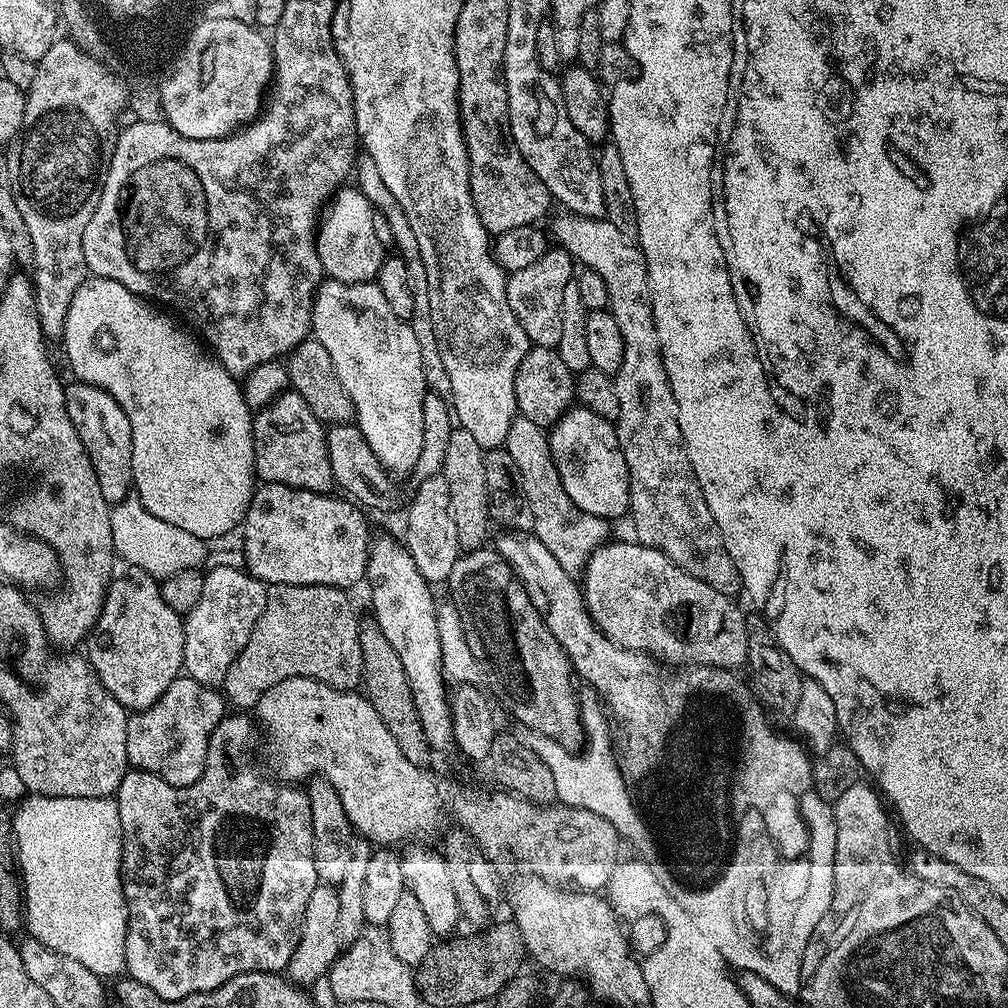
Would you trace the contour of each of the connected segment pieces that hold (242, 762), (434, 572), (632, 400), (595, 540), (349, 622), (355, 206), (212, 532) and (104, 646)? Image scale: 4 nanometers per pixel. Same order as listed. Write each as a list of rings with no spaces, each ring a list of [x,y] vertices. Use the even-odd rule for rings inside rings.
[[[225,714],[210,734],[210,746],[206,750],[206,766],[198,782],[185,788],[175,788],[170,782],[149,772],[129,770],[116,791],[114,799],[118,806],[118,818],[122,826],[120,877],[124,887],[124,900],[128,904],[124,966],[131,979],[142,982],[142,986],[150,986],[150,990],[154,990],[154,994],[158,994],[163,1000],[177,1000],[186,998],[190,994],[209,992],[230,982],[230,978],[238,974],[247,972],[283,973],[287,969],[300,938],[297,929],[306,914],[306,902],[310,899],[310,894],[314,894],[318,883],[314,870],[314,842],[310,826],[308,793],[303,787],[293,786],[288,782],[281,782],[275,778],[267,780],[252,765],[252,756],[248,751],[255,744],[257,747],[258,732],[254,727],[253,717],[248,714]]]
[[[442,474],[421,480],[415,486],[416,493],[408,508],[402,543],[408,549],[410,558],[414,558],[418,574],[422,574],[429,585],[443,585],[450,578],[450,570],[454,570],[454,562],[462,554],[458,530],[454,530],[454,518],[450,514],[450,486],[446,486],[446,478]]]
[[[560,214],[564,216],[553,215],[552,232],[550,236],[559,247],[565,248],[568,251],[573,261],[577,265],[583,266],[587,271],[598,274],[602,278],[602,282],[606,282],[606,290],[608,291],[608,308],[614,314],[614,322],[618,322],[618,330],[622,330],[622,342],[624,343],[624,353],[622,354],[622,366],[614,377],[616,382],[616,393],[618,394],[618,414],[619,418],[614,421],[616,425],[616,437],[620,443],[620,448],[624,452],[626,458],[626,466],[628,467],[628,480],[630,482],[630,521],[632,520],[632,528],[636,531],[635,539],[639,543],[650,546],[654,550],[658,550],[662,554],[666,554],[666,558],[670,558],[682,570],[686,570],[694,578],[698,578],[702,582],[706,582],[706,586],[714,586],[714,590],[718,590],[722,594],[735,597],[736,591],[741,591],[742,585],[740,575],[734,566],[734,562],[730,558],[730,554],[724,549],[724,542],[720,537],[718,526],[714,522],[714,514],[710,514],[710,506],[706,506],[706,498],[702,498],[702,490],[698,486],[698,482],[692,473],[692,467],[688,461],[688,455],[684,449],[684,439],[682,438],[682,430],[678,426],[678,410],[674,402],[674,394],[670,390],[670,382],[666,378],[666,366],[664,359],[660,353],[660,343],[658,342],[658,330],[654,330],[654,314],[652,313],[652,291],[648,288],[648,267],[644,261],[644,255],[640,253],[640,246],[635,239],[626,234],[622,234],[607,218],[586,218],[585,216],[573,216],[571,214]]]
[[[517,415],[502,447],[510,454],[519,491],[523,492],[530,506],[532,532],[540,539],[542,546],[546,546],[546,550],[550,550],[550,554],[558,558],[562,570],[573,574],[583,573],[590,554],[594,554],[594,550],[598,550],[609,539],[609,521],[594,514],[586,514],[586,510],[578,510],[578,506],[570,502],[570,494],[566,494],[562,478],[558,478],[558,470],[550,454],[548,432],[534,426],[530,418]]]
[[[274,584],[271,585],[266,594],[266,606],[262,609],[262,618],[258,618],[258,622],[254,622],[254,630],[250,630],[250,638],[246,642],[246,646],[242,646],[242,650],[238,654],[238,658],[232,663],[232,668],[226,670],[226,678],[222,685],[223,695],[226,697],[227,703],[232,704],[236,710],[252,710],[255,709],[256,703],[262,698],[262,694],[266,694],[266,690],[270,690],[274,686],[278,686],[278,682],[286,682],[286,678],[314,678],[318,682],[322,682],[331,688],[337,688],[343,692],[350,692],[359,689],[362,684],[364,674],[364,663],[362,662],[362,646],[360,645],[360,630],[358,627],[358,612],[352,608],[349,599],[349,593],[343,588],[335,588],[329,584]]]
[[[355,186],[341,187],[328,201],[316,230],[316,249],[327,279],[347,284],[366,284],[375,281],[386,249],[374,235],[373,211],[371,202]]]
[[[92,276],[85,279],[84,283],[74,290],[74,298],[70,300],[70,310],[66,314],[66,326],[62,343],[64,352],[68,355],[68,364],[77,381],[81,384],[98,386],[106,390],[122,406],[126,418],[130,418],[131,426],[131,476],[133,489],[148,511],[164,522],[173,523],[182,530],[189,531],[195,537],[208,542],[210,538],[218,538],[243,523],[243,518],[248,512],[249,503],[252,501],[252,493],[256,489],[255,464],[253,462],[253,413],[246,406],[244,393],[237,377],[231,376],[229,372],[220,365],[215,355],[195,335],[187,336],[180,328],[172,325],[173,317],[164,316],[159,320],[156,317],[157,309],[151,303],[145,302],[136,296],[122,282],[114,282],[110,278]]]
[[[129,567],[124,571],[128,572],[121,576],[119,573],[104,595],[102,614],[86,644],[86,659],[102,686],[110,690],[110,694],[123,708],[133,713],[154,706],[154,702],[158,702],[158,698],[162,698],[176,677],[181,675],[184,667],[184,622],[181,613],[170,610],[170,606],[162,602],[160,581],[137,568]]]

